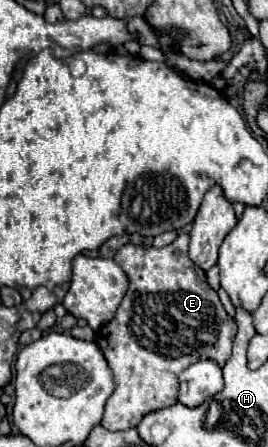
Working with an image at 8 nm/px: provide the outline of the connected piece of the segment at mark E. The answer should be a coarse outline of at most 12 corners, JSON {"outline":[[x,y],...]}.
{"outline":[[126,244],[130,288],[96,334],[116,390],[106,430],[178,400],[224,366],[236,322],[188,258]]}

